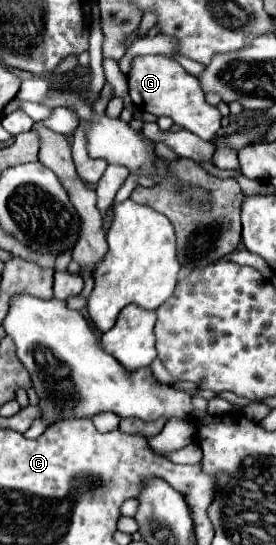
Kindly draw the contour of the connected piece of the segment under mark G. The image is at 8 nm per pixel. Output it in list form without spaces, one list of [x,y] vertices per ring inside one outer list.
[[[144,55],[133,59],[128,73],[129,96],[134,105],[156,116],[170,116],[174,124],[190,130],[202,140],[214,140],[220,130],[220,110],[204,100],[204,92],[196,76],[188,74],[176,60],[162,55]]]

